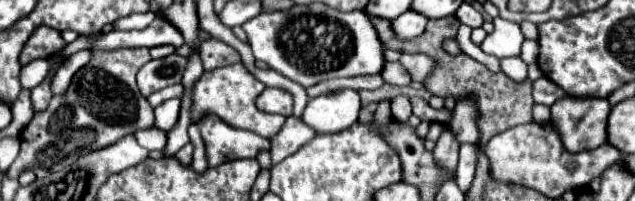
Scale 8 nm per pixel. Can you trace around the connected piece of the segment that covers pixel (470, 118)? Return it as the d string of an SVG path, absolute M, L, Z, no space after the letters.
M461 98L455 106L449 128L459 144L477 144L479 128L477 128L477 108L471 98Z

